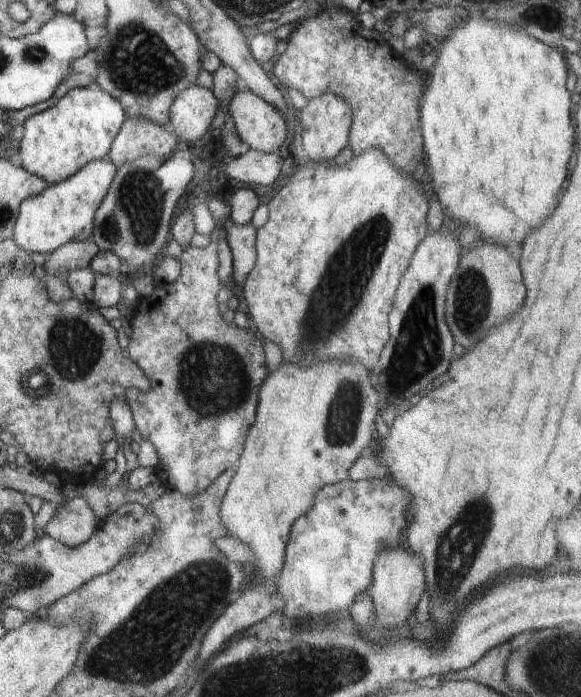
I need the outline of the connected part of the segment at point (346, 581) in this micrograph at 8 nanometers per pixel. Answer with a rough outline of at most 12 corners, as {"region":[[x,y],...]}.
{"region":[[395,481],[321,486],[276,578],[316,624],[371,586],[411,496]]}

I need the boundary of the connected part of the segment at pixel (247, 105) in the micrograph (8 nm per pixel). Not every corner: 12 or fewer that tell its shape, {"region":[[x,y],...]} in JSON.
{"region":[[239,87],[228,105],[250,149],[278,152],[288,130],[281,112]]}

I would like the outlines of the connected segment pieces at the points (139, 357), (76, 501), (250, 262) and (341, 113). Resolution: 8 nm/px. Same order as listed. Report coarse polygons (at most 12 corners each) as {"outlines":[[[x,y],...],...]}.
{"outlines":[[[220,229],[140,298],[124,400],[184,498],[239,464],[270,371]],[[81,496],[66,499],[42,532],[77,547],[100,523]],[[251,223],[224,226],[238,291],[255,265],[257,230]],[[334,94],[301,112],[311,163],[333,163],[349,144],[353,112]]]}

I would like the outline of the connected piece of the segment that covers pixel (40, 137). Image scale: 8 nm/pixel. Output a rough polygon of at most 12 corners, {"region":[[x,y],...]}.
{"region":[[102,90],[25,120],[22,167],[48,185],[108,159],[125,121]]}

